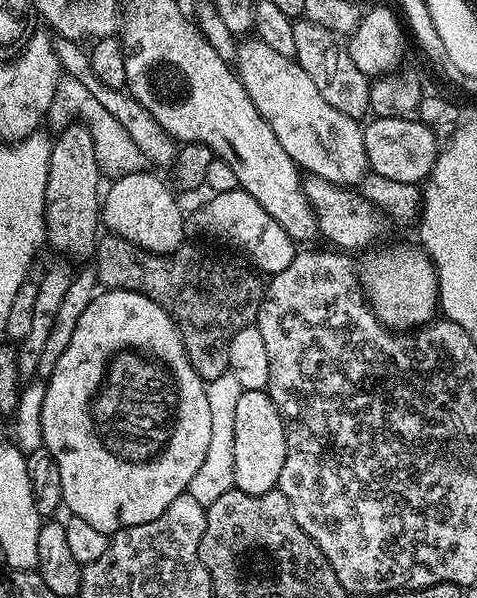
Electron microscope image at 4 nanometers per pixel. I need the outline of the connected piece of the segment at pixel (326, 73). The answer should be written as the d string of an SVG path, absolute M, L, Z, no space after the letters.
M300 18L293 24L295 35L295 56L297 64L315 81L315 89L319 89L319 97L327 101L327 105L339 109L339 113L347 113L347 117L361 121L370 114L369 85L370 76L359 73L355 69L355 61L351 61L342 36L331 29L323 29L315 21Z

